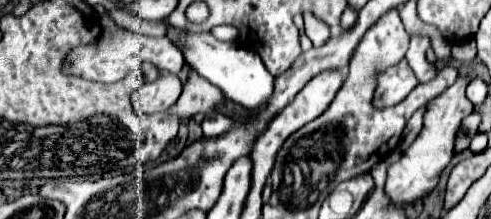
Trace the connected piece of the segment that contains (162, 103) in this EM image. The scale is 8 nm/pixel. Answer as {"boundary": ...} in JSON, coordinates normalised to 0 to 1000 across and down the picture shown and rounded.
{"boundary":[[[334,338],[326,365],[293,384],[277,420],[269,420],[265,457],[281,521],[314,521],[314,511],[334,511],[350,475],[358,475],[367,420],[371,384],[363,347]]]}

